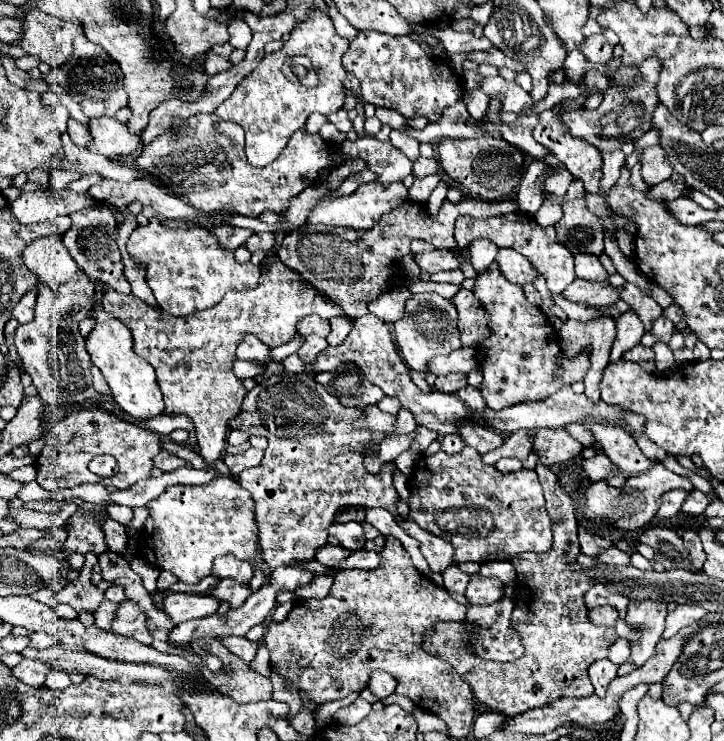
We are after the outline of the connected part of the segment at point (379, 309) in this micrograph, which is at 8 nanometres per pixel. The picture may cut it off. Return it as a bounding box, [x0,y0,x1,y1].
[369,286,413,324]

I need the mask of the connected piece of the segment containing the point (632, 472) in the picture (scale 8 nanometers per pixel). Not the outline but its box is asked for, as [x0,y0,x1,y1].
[585,424,657,476]

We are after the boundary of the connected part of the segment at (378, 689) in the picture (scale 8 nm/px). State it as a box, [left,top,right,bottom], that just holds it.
[367,672,397,700]

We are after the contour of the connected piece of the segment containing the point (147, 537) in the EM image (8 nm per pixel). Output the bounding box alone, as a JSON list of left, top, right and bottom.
[139,476,257,584]

